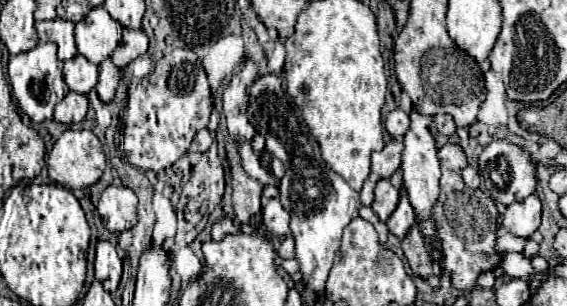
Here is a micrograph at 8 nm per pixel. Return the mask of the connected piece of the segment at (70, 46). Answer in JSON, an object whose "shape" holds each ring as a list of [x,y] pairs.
{"shape":[[[48,20],[48,22],[36,22],[36,32],[40,42],[54,42],[58,44],[58,60],[70,60],[78,54],[74,44],[74,24],[68,20]]]}

